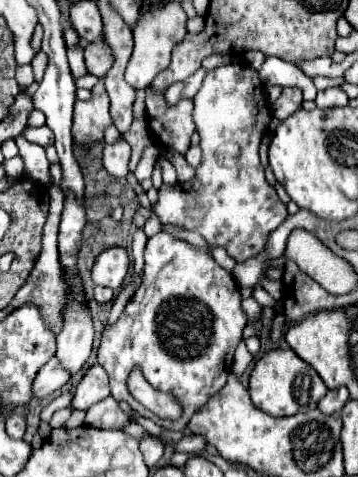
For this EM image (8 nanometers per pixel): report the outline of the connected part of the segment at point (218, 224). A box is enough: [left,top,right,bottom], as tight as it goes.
[153,64,287,264]

